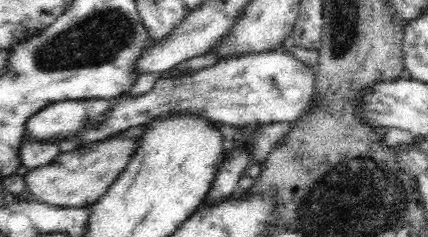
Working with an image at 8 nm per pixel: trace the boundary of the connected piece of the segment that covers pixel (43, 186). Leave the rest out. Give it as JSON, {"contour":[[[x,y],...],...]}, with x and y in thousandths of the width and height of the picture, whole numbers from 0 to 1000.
{"contour":[[[248,591],[182,620],[164,641],[138,641],[121,675],[65,722],[51,759],[56,810],[89,861],[117,873],[210,878],[213,861],[264,772],[276,730],[294,700],[297,675],[318,641],[322,591]]]}

